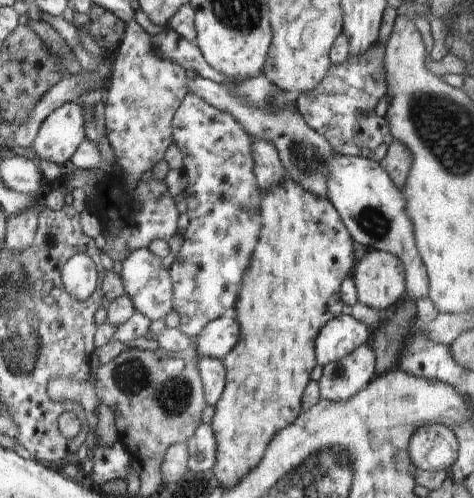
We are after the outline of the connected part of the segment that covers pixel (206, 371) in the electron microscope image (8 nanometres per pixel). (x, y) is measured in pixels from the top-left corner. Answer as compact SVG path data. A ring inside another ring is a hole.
M199 354L198 368L201 374L206 402L208 405L215 406L226 386L227 370L223 359L202 357Z

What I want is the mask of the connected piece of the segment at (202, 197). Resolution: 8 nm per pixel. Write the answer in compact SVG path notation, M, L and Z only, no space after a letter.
M188 93L171 120L172 140L183 154L183 172L188 178L186 194L189 226L169 273L173 286L173 309L180 315L179 329L194 340L208 322L234 308L240 283L254 254L262 228L261 190L253 173L253 140L242 125L226 111L210 106L204 99Z

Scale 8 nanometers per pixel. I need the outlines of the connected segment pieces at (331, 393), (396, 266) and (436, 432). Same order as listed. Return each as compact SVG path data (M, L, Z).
M371 341L360 345L339 361L323 366L319 384L320 398L332 402L347 401L376 376L375 354Z
M368 250L352 270L358 302L377 311L396 306L406 292L402 261L386 251Z
M436 424L420 426L409 440L409 453L417 469L448 471L458 454L458 441L450 427Z

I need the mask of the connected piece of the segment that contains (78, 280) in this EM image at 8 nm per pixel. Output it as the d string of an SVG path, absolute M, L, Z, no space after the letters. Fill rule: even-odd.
M86 253L75 254L64 264L62 279L66 292L73 299L85 301L96 288L96 267Z

